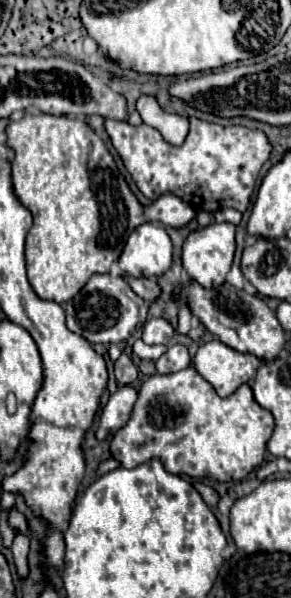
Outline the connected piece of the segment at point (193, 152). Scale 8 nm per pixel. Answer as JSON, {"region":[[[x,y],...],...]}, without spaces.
{"region":[[[106,118],[104,128],[134,184],[148,200],[158,200],[164,192],[174,192],[184,202],[190,202],[194,210],[204,208],[206,212],[216,212],[218,208],[236,208],[244,212],[250,204],[258,172],[274,150],[272,142],[262,130],[220,126],[200,118],[188,120],[190,132],[182,146],[166,142],[162,134],[148,124],[130,126],[128,122]]]}

